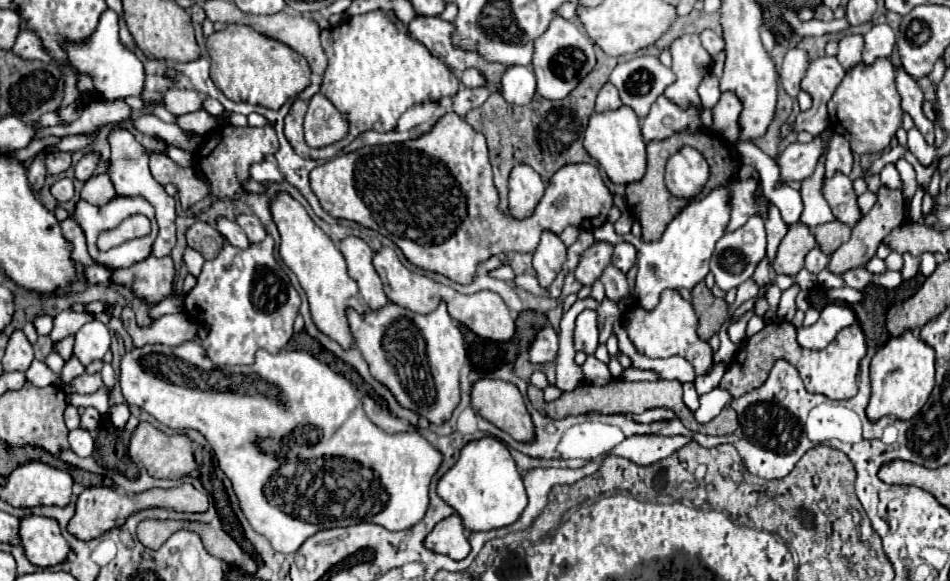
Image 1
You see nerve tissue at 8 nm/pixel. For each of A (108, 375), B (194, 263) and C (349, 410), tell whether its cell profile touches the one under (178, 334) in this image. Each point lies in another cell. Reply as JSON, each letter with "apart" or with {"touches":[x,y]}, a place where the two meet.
{"A":"apart","B":"apart","C":{"touches":[166,344]}}

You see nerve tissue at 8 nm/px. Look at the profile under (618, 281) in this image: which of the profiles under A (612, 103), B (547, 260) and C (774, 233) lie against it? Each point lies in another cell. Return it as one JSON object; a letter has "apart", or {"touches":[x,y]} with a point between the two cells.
{"A":"apart","B":"apart","C":"apart"}

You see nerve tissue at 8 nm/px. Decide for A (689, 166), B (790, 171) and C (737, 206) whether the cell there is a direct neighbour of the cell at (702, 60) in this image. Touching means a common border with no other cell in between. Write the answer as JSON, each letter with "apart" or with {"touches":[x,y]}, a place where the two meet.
{"A":"apart","B":"apart","C":"apart"}

